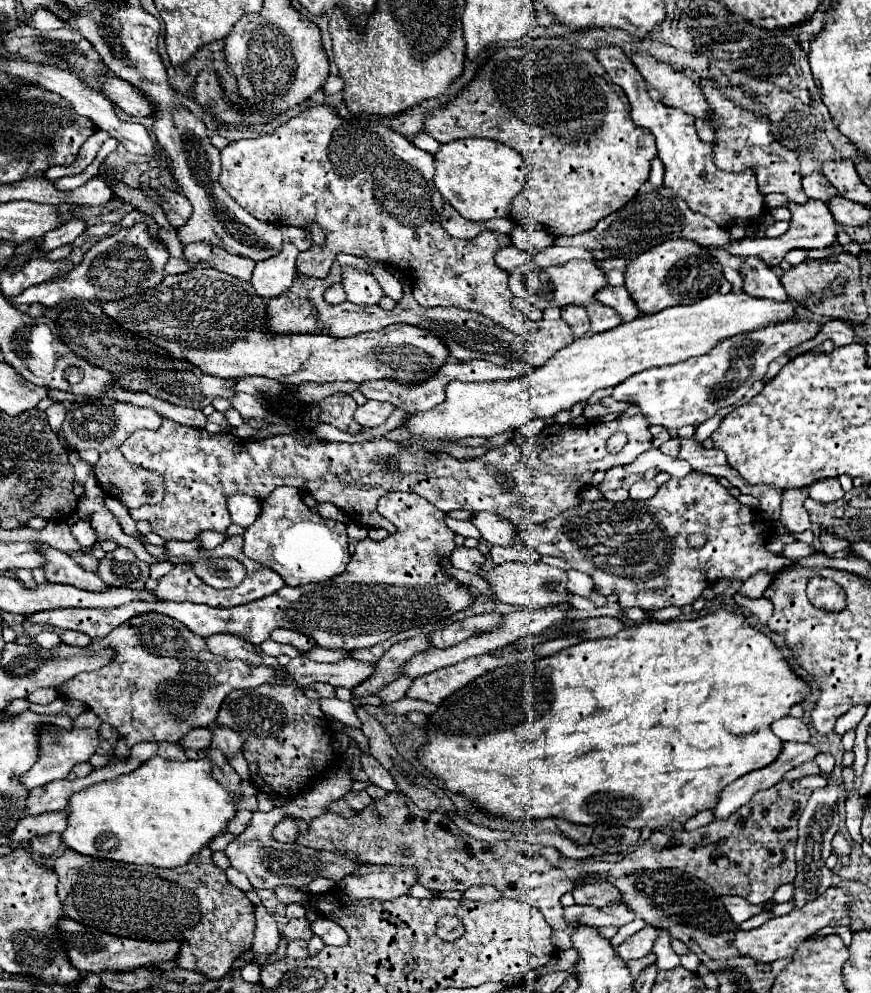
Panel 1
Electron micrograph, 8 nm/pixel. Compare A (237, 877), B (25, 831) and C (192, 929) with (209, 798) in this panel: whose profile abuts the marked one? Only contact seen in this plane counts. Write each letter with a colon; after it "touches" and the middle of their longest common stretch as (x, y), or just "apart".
A: apart
B: touches (67, 821)
C: touches (134, 863)

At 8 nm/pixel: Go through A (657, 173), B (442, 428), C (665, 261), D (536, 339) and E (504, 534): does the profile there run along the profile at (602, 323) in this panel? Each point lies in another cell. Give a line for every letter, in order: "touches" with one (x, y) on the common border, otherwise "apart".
A: apart
B: touches (608, 329)
C: apart
D: apart
E: apart

